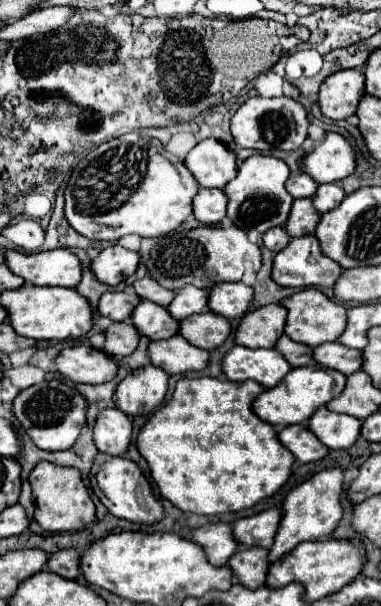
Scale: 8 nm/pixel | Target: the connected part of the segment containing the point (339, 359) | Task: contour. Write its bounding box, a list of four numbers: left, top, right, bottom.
[314,341,362,375]

